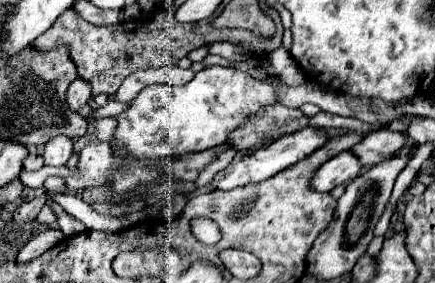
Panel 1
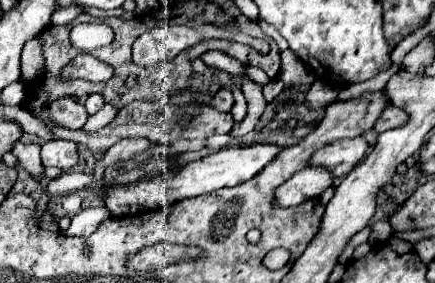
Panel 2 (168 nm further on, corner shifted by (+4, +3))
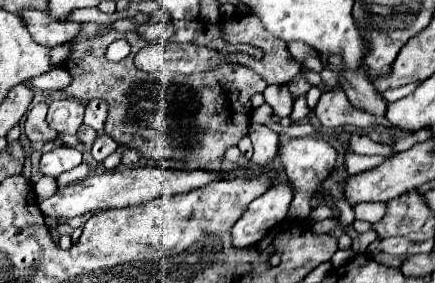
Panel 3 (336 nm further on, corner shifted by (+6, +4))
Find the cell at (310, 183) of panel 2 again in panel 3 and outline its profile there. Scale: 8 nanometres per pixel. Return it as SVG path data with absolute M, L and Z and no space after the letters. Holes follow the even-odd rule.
M285 181L269 187L261 197L251 201L243 217L233 225L233 245L249 247L257 243L265 231L271 231L287 217L293 197L293 187Z

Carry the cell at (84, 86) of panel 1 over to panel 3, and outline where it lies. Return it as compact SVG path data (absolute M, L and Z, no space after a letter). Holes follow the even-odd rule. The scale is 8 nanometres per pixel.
M57 99L49 105L47 123L59 133L75 135L79 125L83 123L85 107L77 99Z

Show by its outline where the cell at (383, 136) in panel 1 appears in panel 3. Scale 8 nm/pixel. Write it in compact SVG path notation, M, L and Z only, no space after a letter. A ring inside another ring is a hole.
M303 137L303 139L289 139L289 141L283 139L279 143L279 153L281 153L281 161L283 161L283 171L287 173L287 179L291 181L293 189L297 191L295 199L291 201L287 217L289 219L307 219L311 209L313 209L311 199L317 197L321 183L333 171L335 163L337 163L337 157L339 157L339 151L333 145L329 145L325 139Z

